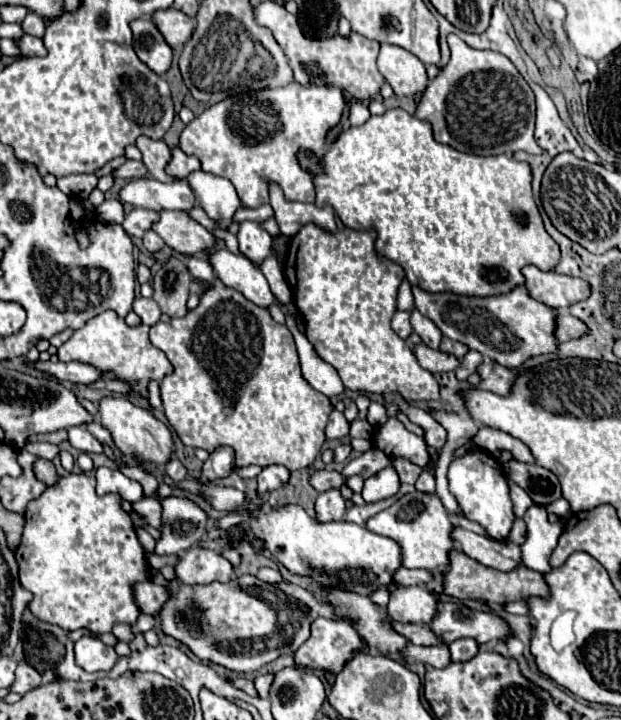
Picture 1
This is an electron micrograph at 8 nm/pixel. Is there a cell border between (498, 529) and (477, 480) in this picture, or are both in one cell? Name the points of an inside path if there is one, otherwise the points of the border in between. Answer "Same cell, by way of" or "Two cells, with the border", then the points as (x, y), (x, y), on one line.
Same cell, by way of (495, 505)

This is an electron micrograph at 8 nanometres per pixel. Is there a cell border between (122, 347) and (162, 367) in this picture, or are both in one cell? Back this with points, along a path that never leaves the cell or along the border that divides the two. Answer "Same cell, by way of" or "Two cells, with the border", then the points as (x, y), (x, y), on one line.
Same cell, by way of (138, 364)

